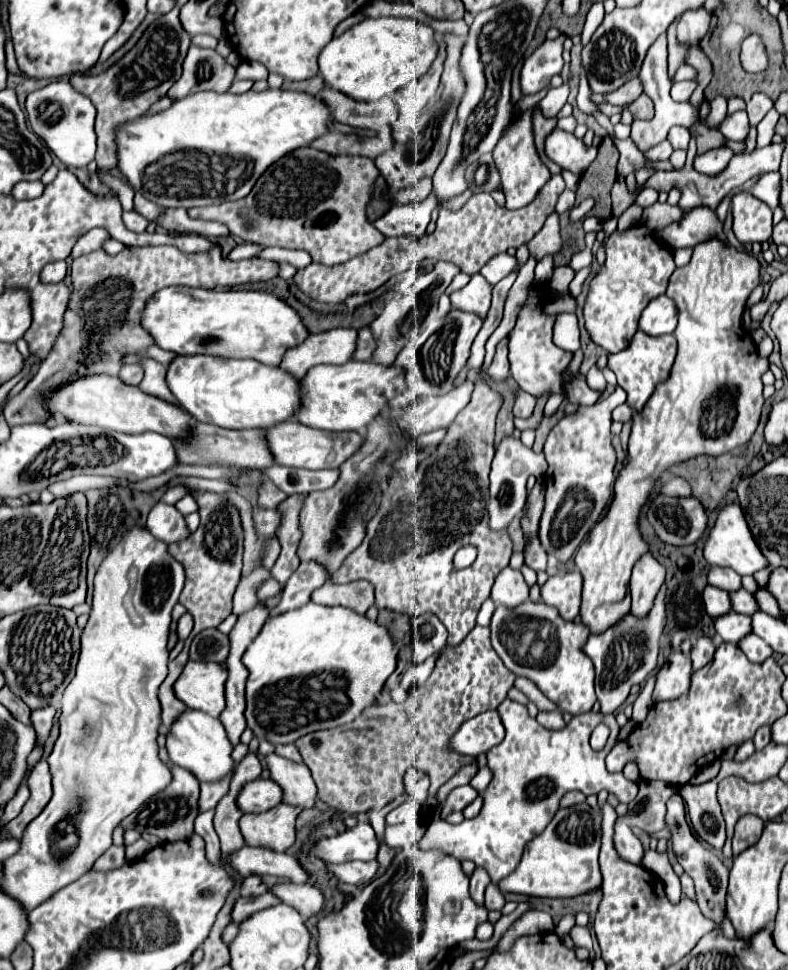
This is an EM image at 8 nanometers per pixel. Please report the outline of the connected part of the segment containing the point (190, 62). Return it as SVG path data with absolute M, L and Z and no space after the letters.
M191 45L183 63L183 73L167 95L183 99L185 95L199 91L225 93L231 87L233 79L235 79L235 67L227 65L217 51Z

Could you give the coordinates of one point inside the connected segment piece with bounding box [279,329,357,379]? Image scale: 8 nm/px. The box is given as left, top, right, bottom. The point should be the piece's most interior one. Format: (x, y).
(335, 347)

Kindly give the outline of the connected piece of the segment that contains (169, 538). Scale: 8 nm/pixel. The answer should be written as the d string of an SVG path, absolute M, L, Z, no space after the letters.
M163 501L155 503L155 507L151 509L147 529L151 531L151 535L155 535L165 543L175 543L189 535L183 515L179 515L179 511L173 505L167 505Z

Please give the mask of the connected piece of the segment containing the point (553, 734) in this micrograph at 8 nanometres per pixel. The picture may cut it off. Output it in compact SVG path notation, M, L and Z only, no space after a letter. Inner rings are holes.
M505 699L497 707L497 711L507 729L507 737L501 745L493 747L487 753L493 781L485 791L481 791L481 815L471 821L465 819L459 825L449 825L447 821L431 821L427 833L419 843L423 849L441 849L447 855L455 855L459 861L471 859L475 865L489 871L493 883L515 869L523 847L535 835L539 835L543 827L547 827L549 819L559 809L561 797L567 791L577 789L585 795L607 791L611 795L617 795L619 803L629 803L637 795L637 783L627 781L621 773L609 773L605 769L605 755L615 745L619 733L615 715L589 711L575 715L561 731L551 731L541 727L527 713L525 705L511 699ZM599 723L605 723L611 729L611 735L601 751L593 751L589 745L589 735Z

